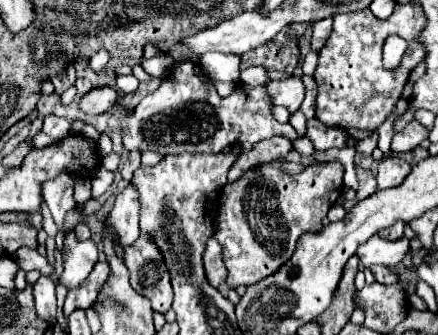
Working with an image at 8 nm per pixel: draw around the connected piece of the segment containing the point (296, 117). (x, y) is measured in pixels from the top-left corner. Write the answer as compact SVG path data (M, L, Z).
M300 109L297 110L294 114L292 114L289 119L289 123L294 127L294 129L296 129L300 137L305 136L306 122L307 119Z

